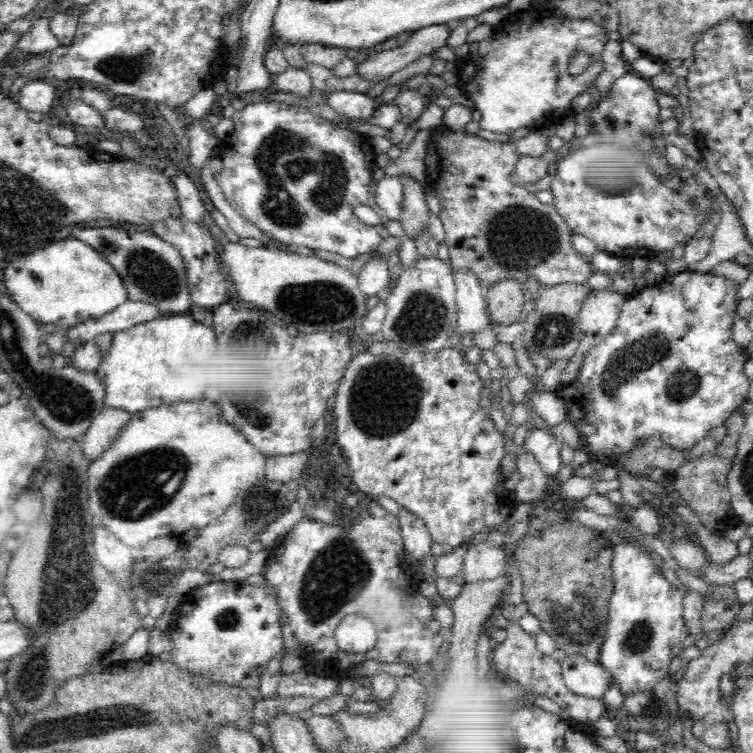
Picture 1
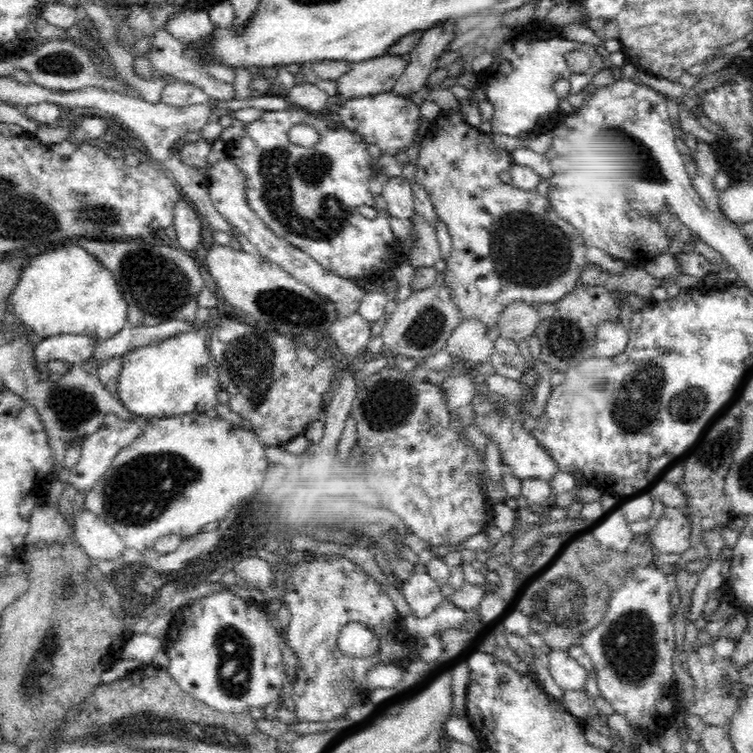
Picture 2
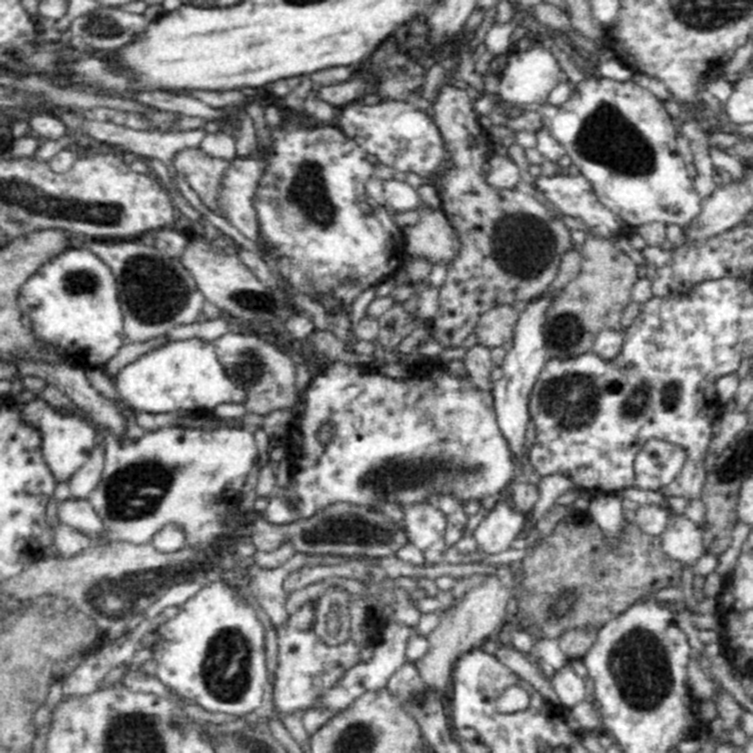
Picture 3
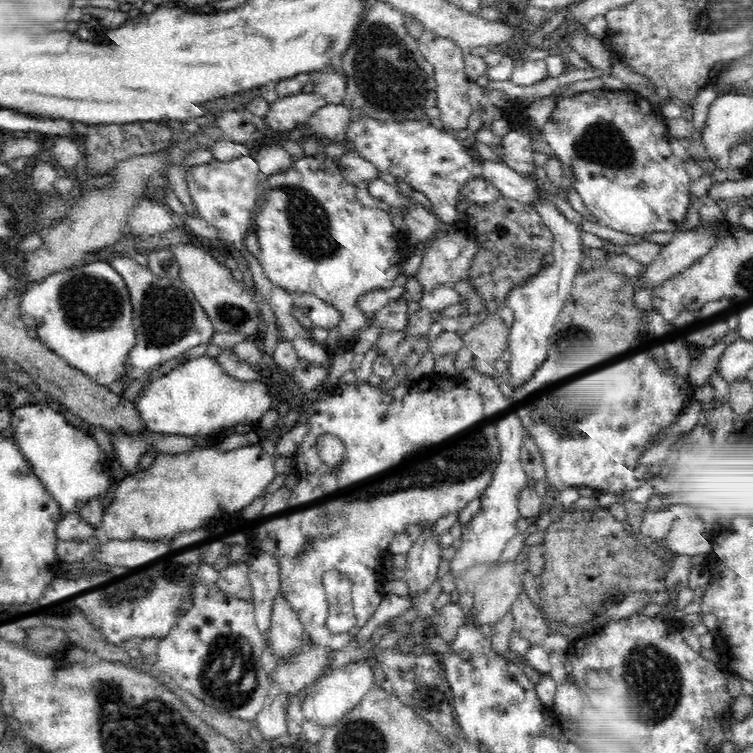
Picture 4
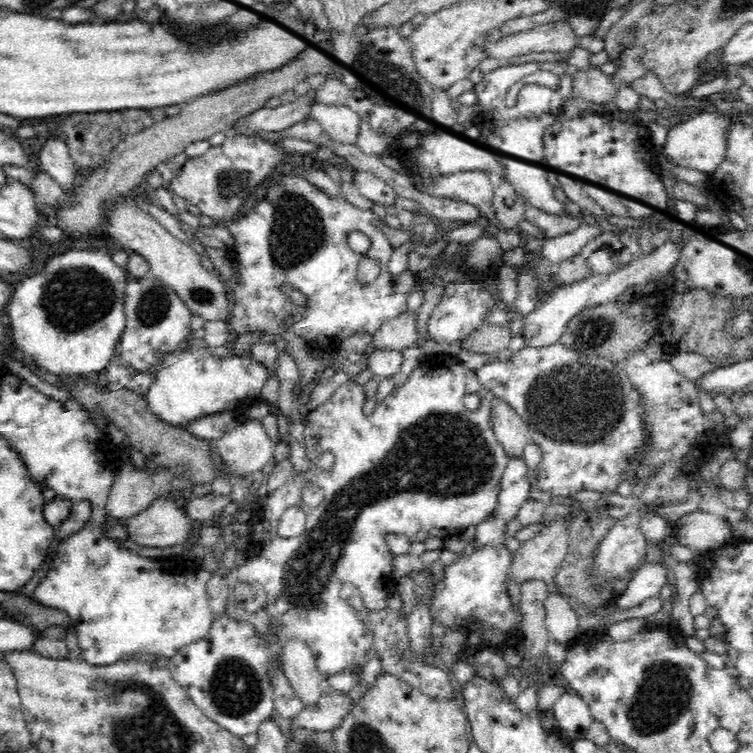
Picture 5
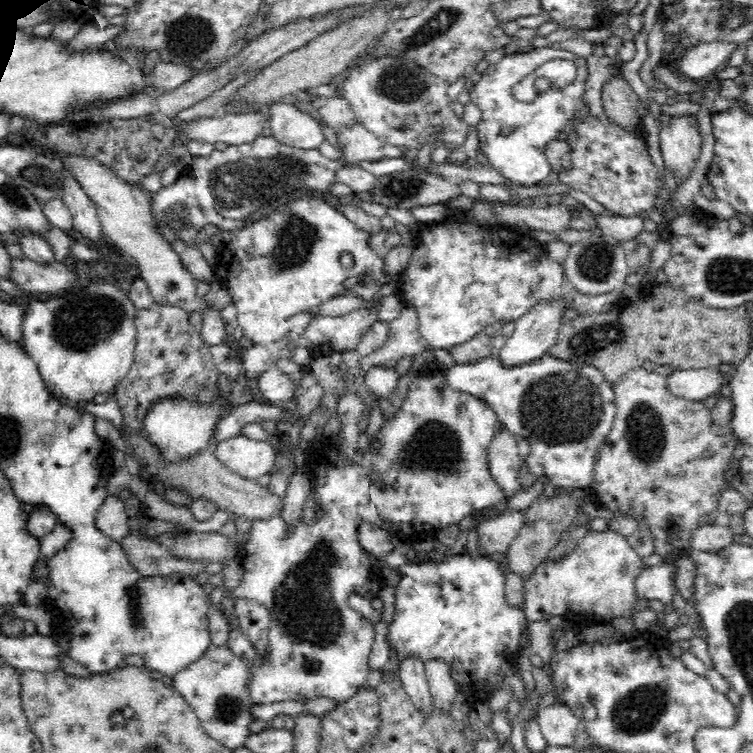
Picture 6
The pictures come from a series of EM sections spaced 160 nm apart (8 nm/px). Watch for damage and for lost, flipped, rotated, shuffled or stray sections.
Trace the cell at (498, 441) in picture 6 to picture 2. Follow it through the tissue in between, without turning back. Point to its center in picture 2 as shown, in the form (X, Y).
(470, 342)

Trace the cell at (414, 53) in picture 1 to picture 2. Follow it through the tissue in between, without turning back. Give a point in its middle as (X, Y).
(376, 76)

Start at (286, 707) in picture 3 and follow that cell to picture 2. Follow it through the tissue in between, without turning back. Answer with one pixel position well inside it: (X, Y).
(322, 596)

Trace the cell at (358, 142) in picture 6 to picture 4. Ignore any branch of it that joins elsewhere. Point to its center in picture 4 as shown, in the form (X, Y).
(330, 124)

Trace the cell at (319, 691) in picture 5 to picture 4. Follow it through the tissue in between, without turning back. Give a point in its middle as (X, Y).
(287, 635)

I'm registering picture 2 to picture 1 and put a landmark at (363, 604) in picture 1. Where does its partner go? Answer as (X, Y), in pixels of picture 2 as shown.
(371, 613)

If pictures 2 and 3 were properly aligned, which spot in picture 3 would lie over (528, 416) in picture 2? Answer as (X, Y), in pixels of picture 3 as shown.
(522, 409)

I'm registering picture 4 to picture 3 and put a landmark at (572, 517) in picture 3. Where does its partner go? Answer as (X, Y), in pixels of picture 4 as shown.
(574, 513)

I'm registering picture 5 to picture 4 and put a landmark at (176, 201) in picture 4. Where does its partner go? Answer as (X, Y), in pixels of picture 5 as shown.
(164, 186)

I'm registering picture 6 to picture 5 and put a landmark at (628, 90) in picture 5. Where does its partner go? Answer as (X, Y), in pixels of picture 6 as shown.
(636, 74)

